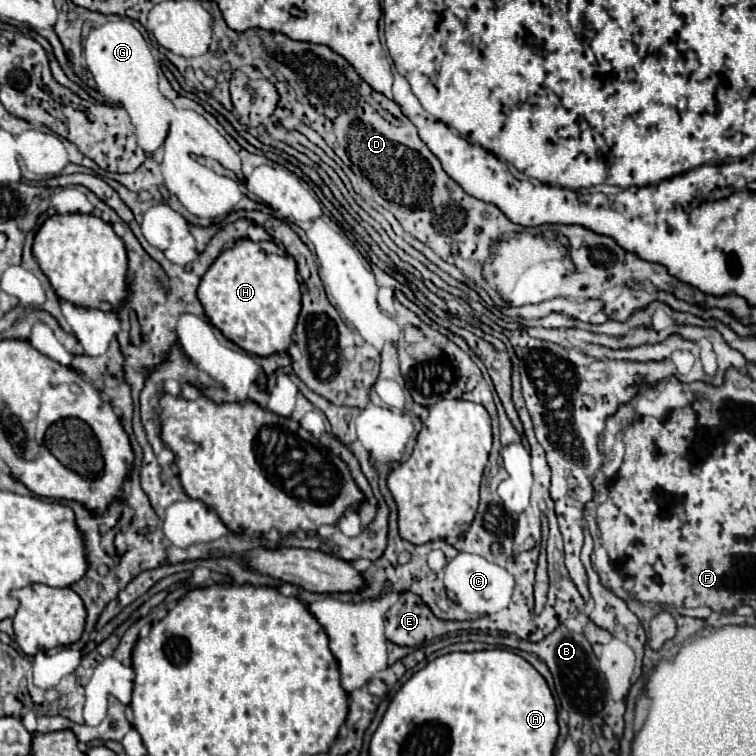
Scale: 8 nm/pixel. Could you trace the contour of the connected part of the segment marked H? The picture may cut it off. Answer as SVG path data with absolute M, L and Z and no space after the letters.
M239 240L211 264L197 294L209 322L245 352L267 358L291 346L301 312L301 286L295 260L275 244Z

